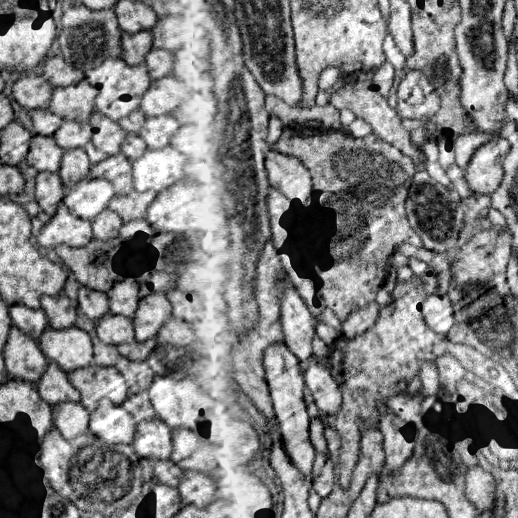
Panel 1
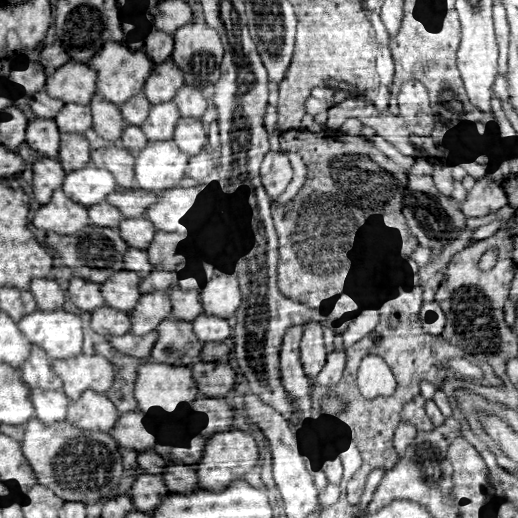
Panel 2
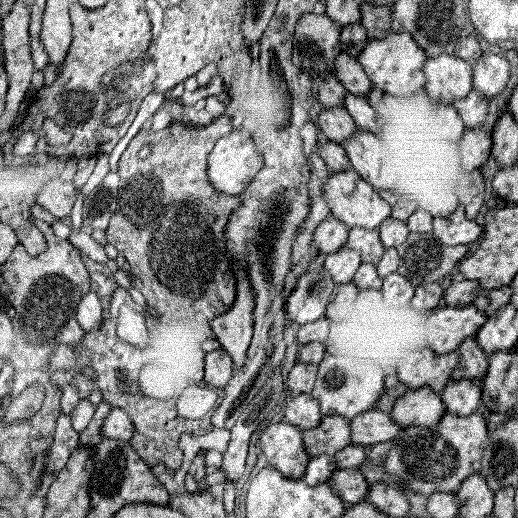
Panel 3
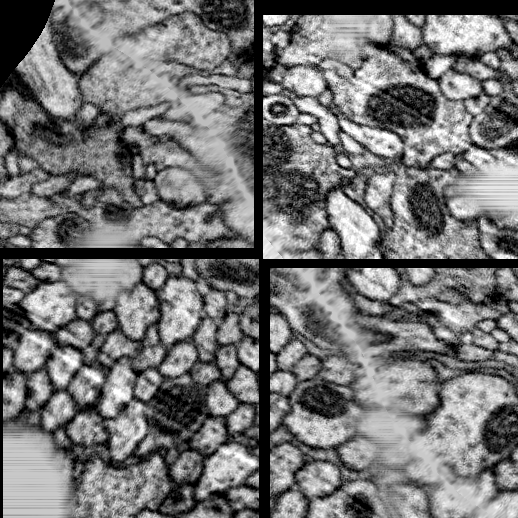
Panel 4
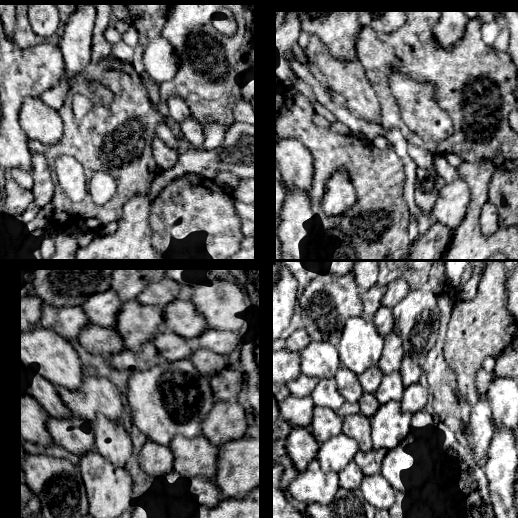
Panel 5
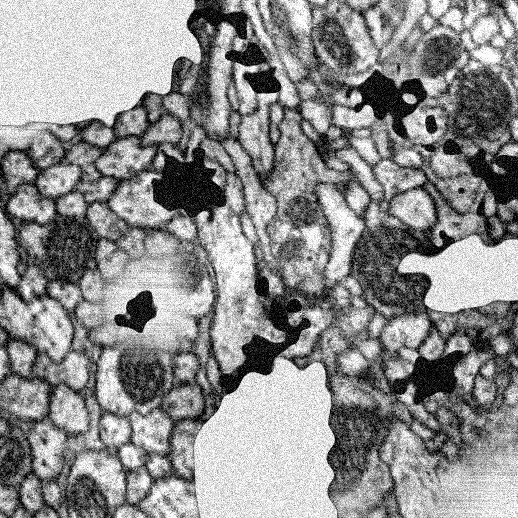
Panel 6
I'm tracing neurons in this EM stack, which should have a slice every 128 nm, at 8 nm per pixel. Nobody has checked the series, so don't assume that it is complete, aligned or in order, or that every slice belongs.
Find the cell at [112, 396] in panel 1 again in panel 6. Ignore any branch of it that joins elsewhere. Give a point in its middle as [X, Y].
[75, 370]

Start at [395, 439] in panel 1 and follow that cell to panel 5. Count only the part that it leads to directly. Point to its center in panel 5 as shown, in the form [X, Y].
[166, 157]

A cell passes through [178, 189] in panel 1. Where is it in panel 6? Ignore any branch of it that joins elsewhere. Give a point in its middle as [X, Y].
[148, 201]

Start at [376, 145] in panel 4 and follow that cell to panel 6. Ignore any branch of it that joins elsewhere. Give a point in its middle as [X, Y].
[406, 333]

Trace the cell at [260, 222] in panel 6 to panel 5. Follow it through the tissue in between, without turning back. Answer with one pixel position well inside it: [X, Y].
[475, 329]

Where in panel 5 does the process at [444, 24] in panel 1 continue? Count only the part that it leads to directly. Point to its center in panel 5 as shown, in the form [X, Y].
[477, 89]

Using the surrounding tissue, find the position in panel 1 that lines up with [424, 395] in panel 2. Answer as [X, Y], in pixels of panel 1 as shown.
[426, 391]

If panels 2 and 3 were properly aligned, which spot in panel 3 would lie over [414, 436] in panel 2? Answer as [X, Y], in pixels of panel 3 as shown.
[112, 439]

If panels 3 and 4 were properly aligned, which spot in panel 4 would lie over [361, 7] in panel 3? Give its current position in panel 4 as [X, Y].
[20, 264]

